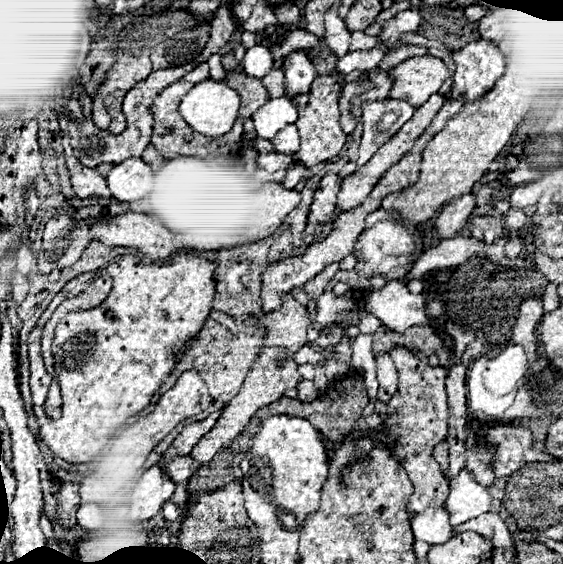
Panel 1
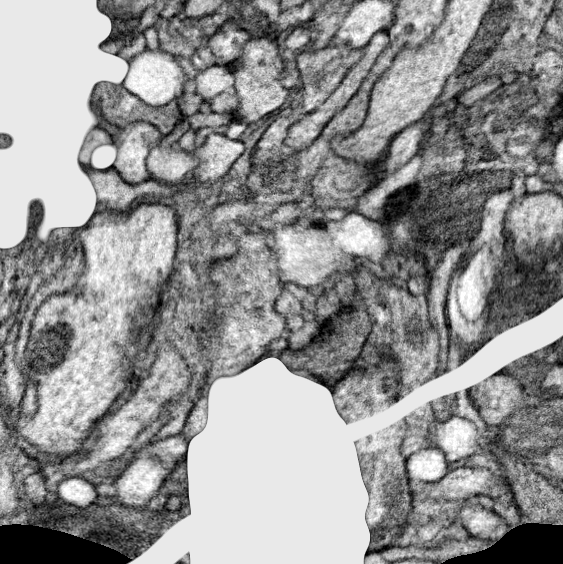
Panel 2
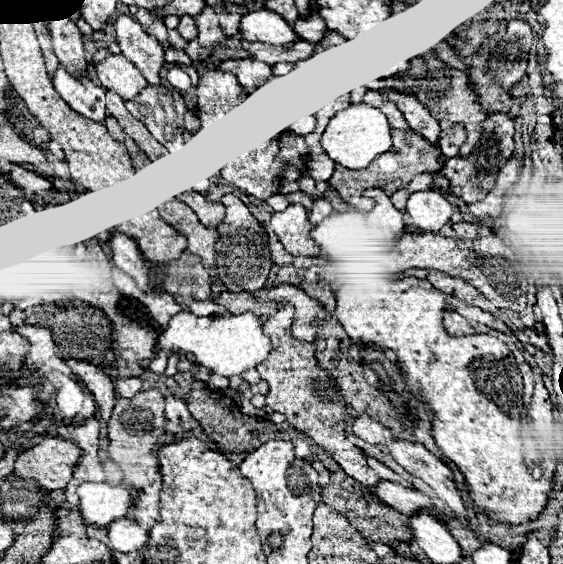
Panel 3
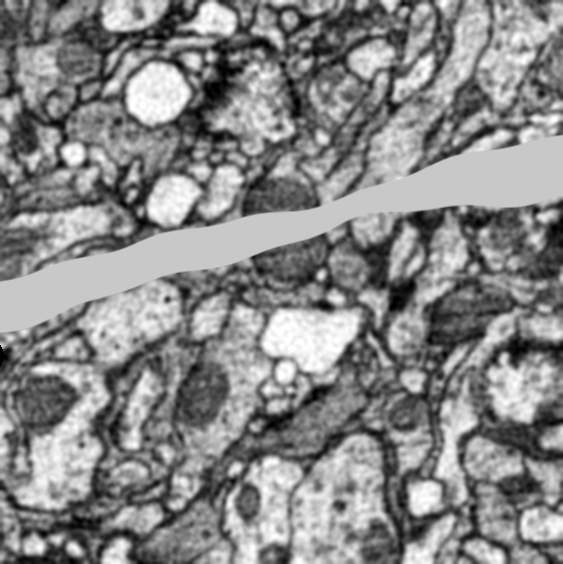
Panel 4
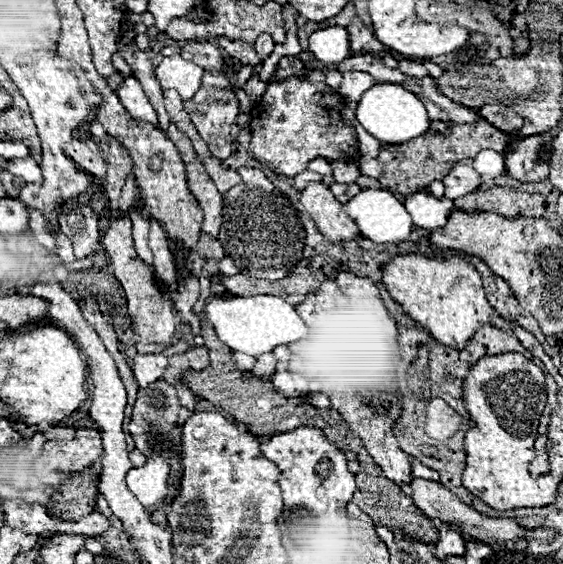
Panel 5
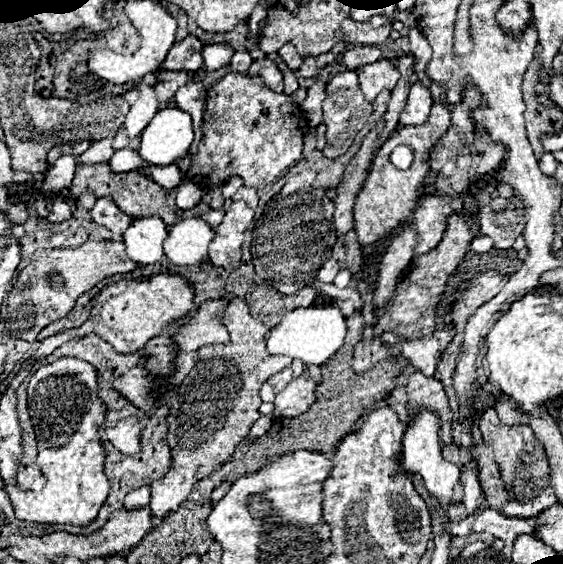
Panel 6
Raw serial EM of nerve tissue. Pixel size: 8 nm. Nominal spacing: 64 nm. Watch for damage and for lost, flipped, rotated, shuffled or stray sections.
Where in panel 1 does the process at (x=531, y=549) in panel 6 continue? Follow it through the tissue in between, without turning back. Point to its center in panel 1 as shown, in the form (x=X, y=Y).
(x=463, y=552)

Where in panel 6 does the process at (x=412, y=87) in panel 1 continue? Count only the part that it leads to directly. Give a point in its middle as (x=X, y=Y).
(x=382, y=75)

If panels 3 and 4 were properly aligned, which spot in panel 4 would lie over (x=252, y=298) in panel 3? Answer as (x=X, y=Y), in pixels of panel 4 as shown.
(x=279, y=289)

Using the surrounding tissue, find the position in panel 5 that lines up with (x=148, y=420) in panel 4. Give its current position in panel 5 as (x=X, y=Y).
(x=420, y=404)

